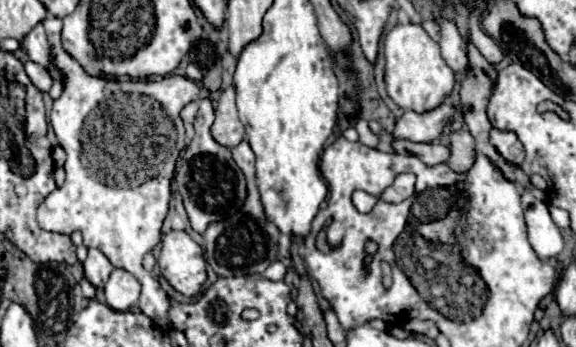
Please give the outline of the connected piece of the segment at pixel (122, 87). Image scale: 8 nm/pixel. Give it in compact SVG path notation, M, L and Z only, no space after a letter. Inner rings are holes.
M48 17L42 23L46 27L56 65L64 75L64 93L54 101L50 123L56 131L58 143L64 147L68 157L64 163L66 181L60 189L54 189L38 207L38 225L46 231L66 235L70 235L72 231L82 231L86 247L100 249L114 267L130 271L142 283L142 293L138 301L140 311L146 313L158 327L170 331L170 299L160 289L156 277L144 271L142 257L152 251L162 239L162 223L168 213L174 163L186 145L180 111L186 103L198 99L200 87L196 85L196 81L182 75L168 75L156 81L140 83L136 79L106 79L88 75L84 67L72 55L68 55L60 43L62 19ZM78 149L82 149L82 163L78 157ZM106 185L138 189L110 189Z

